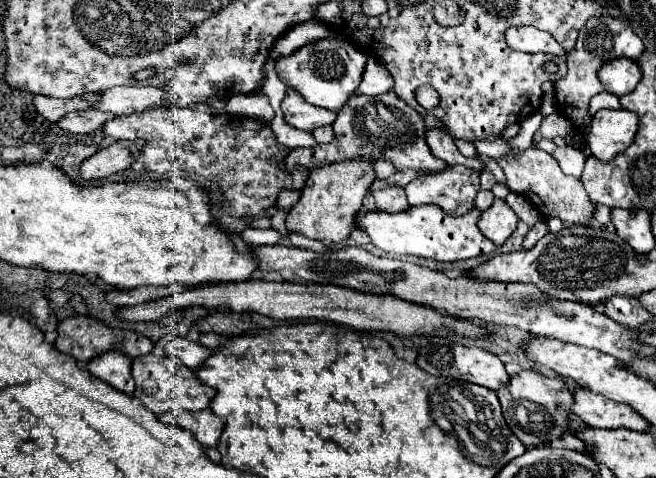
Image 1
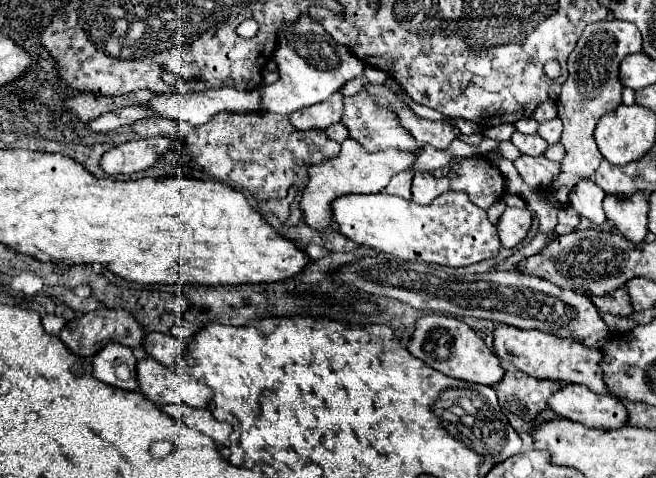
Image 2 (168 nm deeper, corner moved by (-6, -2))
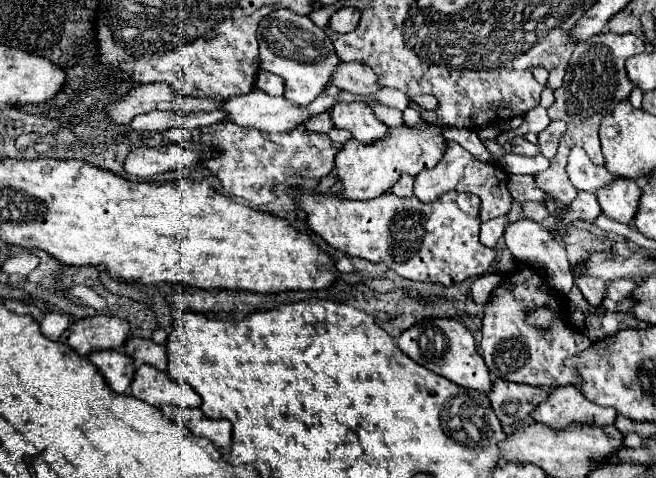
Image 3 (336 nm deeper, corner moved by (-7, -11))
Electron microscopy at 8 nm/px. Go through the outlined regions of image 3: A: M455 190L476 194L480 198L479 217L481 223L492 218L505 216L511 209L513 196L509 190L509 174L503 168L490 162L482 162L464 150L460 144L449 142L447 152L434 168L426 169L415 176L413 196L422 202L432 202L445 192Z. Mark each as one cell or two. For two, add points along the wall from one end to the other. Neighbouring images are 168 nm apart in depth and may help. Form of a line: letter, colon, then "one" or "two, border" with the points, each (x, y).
A: one

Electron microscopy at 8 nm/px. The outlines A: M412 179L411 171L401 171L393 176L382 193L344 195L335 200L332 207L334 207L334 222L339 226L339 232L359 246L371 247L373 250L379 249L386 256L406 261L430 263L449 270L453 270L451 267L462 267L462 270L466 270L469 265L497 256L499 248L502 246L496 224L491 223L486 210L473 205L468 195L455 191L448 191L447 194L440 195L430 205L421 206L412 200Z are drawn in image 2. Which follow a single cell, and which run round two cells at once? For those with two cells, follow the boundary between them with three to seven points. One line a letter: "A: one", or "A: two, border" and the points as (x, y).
A: two, border (384, 192), (398, 196), (411, 200)

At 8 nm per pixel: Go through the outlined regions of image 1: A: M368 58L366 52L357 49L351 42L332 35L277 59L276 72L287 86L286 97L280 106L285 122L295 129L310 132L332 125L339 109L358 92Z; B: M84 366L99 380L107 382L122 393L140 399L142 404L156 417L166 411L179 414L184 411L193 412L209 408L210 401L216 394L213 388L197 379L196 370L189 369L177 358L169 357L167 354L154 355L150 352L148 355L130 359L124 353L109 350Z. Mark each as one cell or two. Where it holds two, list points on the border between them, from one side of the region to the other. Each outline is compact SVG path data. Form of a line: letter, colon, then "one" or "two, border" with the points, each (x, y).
A: two, border (287, 88), (292, 88), (311, 104), (336, 112)
B: two, border (131, 359), (130, 369), (134, 381), (132, 395)

